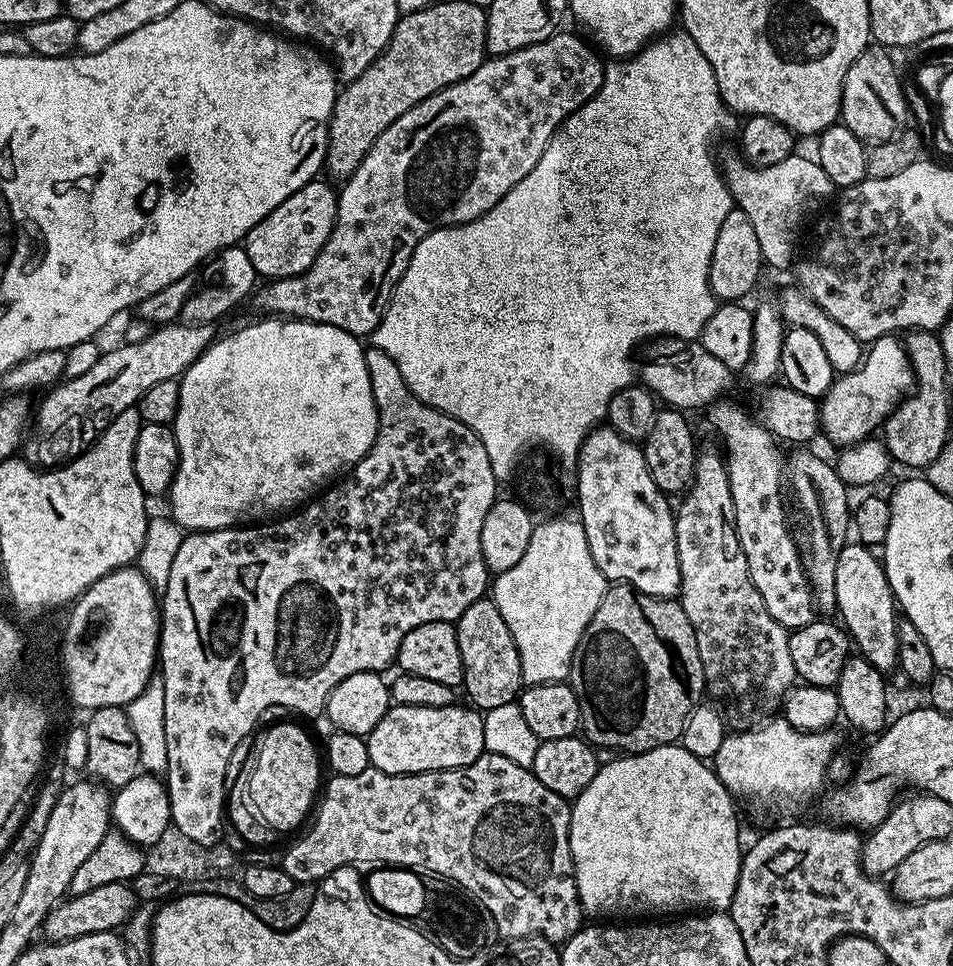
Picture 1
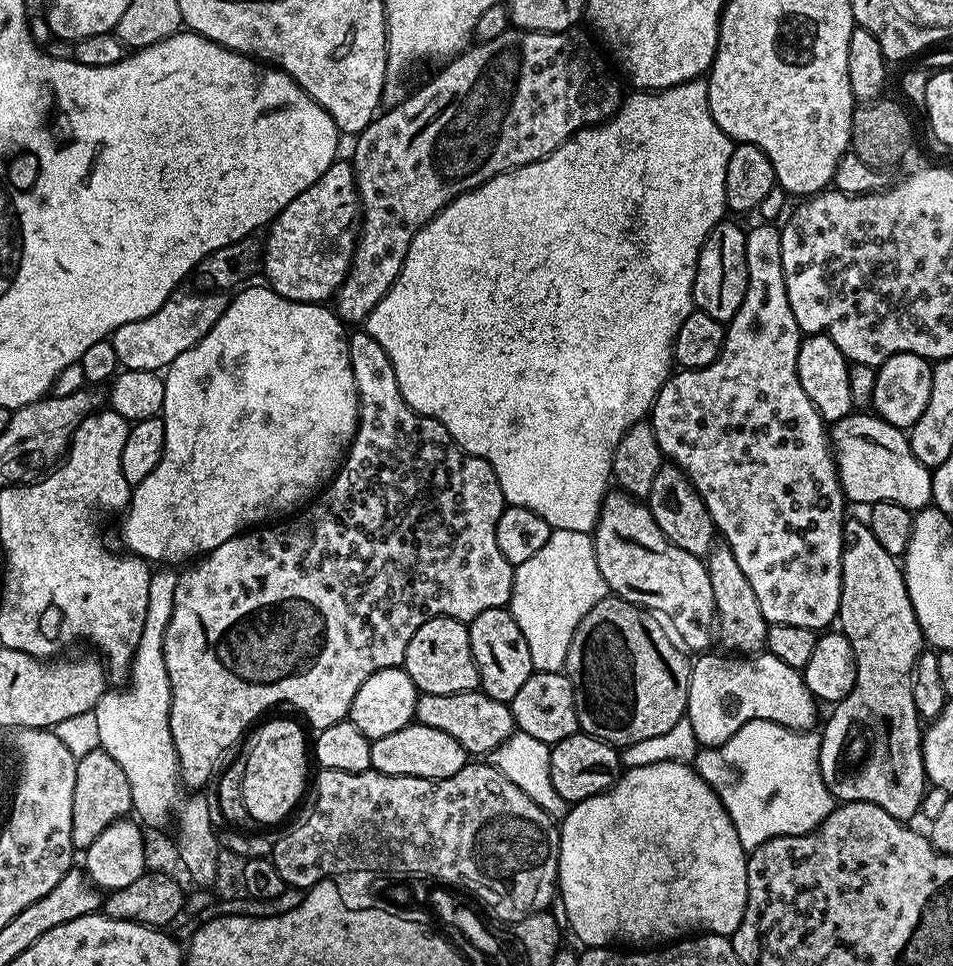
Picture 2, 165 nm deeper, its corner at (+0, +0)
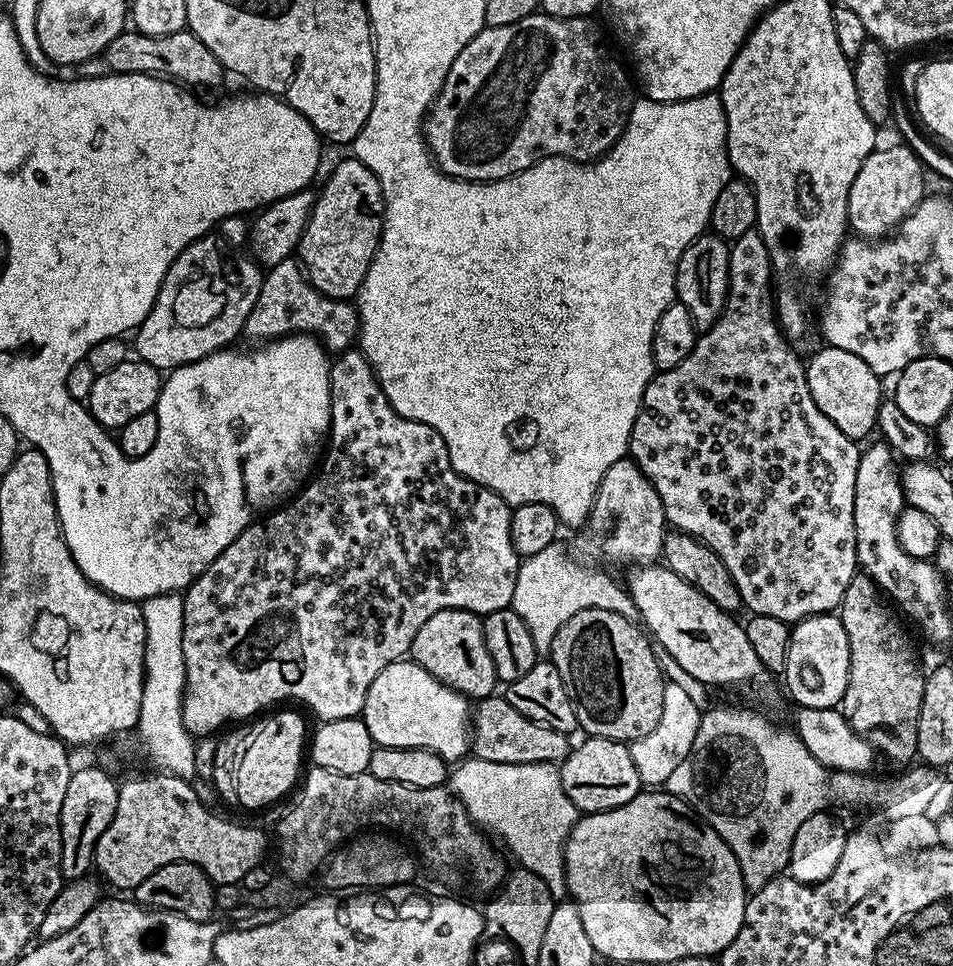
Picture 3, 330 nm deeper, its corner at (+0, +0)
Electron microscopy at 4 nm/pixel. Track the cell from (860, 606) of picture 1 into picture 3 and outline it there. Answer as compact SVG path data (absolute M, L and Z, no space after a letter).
M863 574L856 575L850 586L846 586L846 594L840 603L838 615L850 642L850 674L842 701L848 725L872 745L879 755L881 752L886 759L893 760L896 764L904 764L900 766L911 765L917 759L918 718L922 710L925 673L920 672L919 666L916 665L916 648L912 645L907 630L900 625L901 617L894 611L893 605L886 602L874 581Z

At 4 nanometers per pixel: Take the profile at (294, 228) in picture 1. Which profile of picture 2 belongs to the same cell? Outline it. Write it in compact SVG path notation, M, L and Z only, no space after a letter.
M337 159L331 164L294 202L283 208L267 229L268 241L263 241L262 276L264 274L267 287L273 288L282 298L290 298L303 304L318 304L328 302L335 297L336 292L347 278L352 265L352 255L356 249L358 235L358 217L360 216L360 195L356 192L356 173L347 159Z

